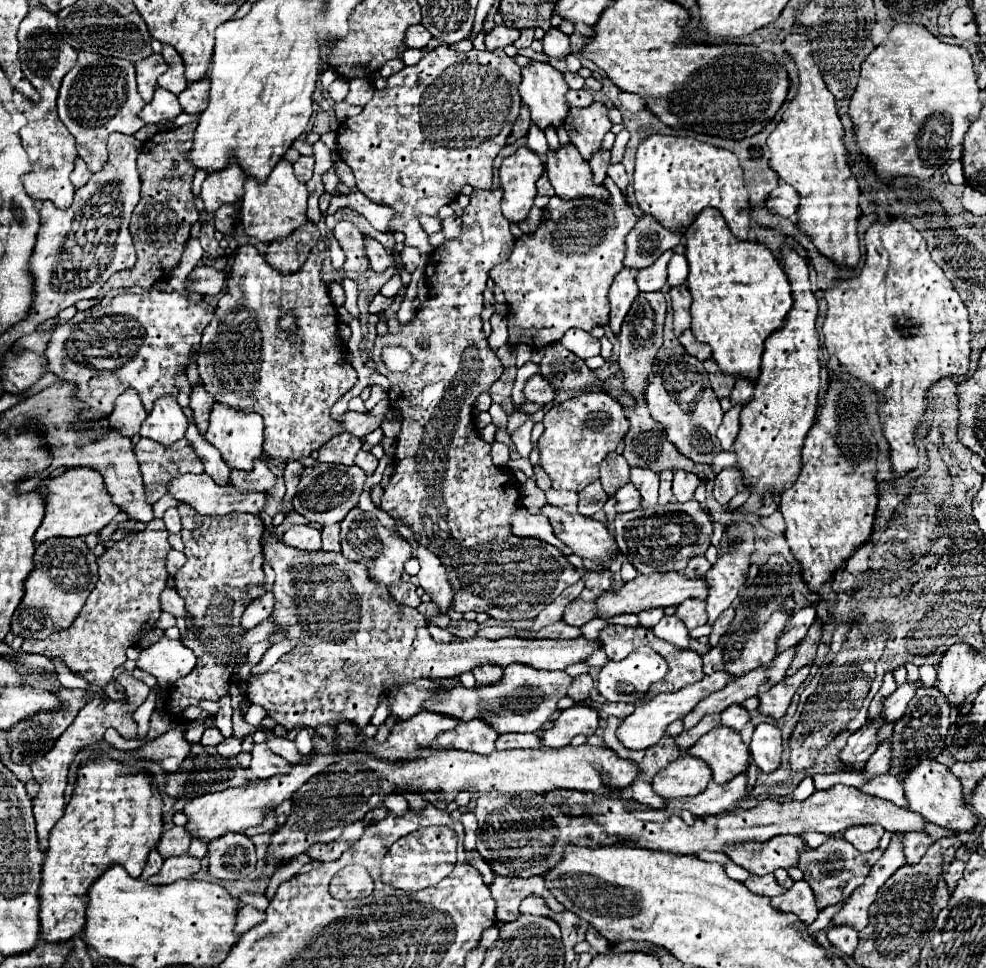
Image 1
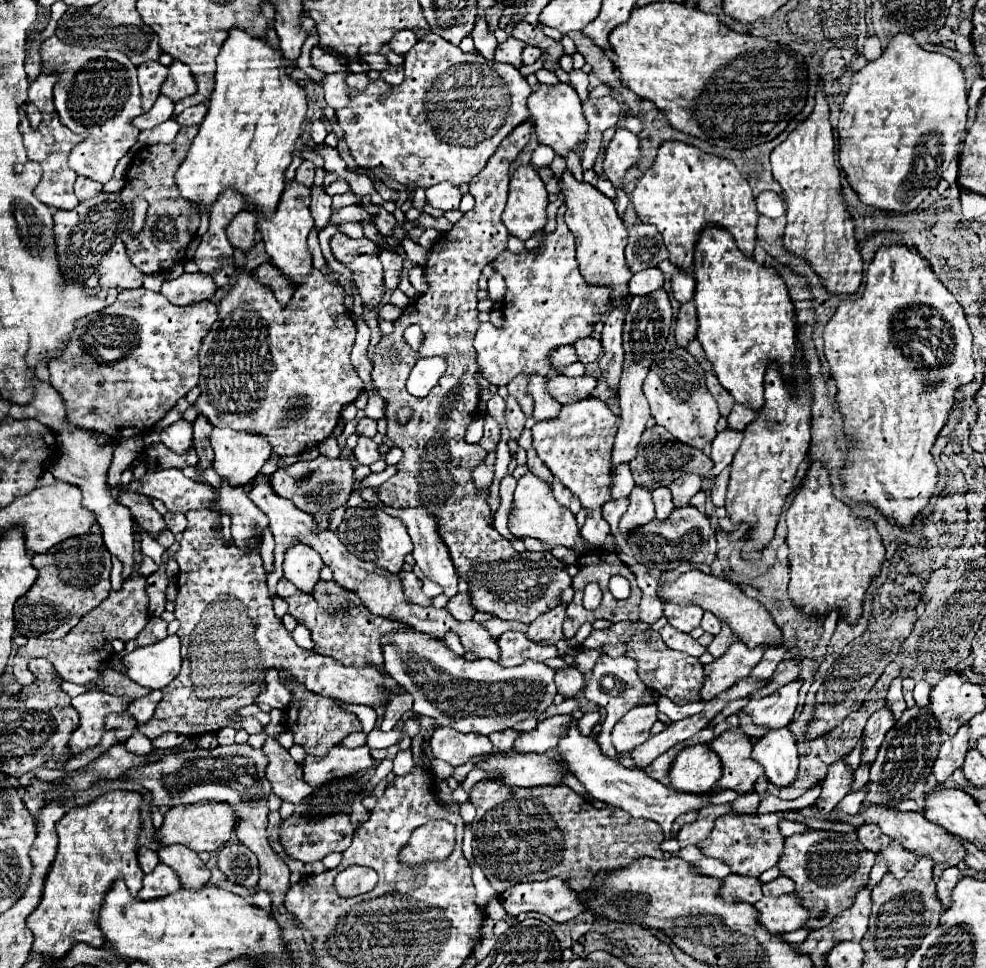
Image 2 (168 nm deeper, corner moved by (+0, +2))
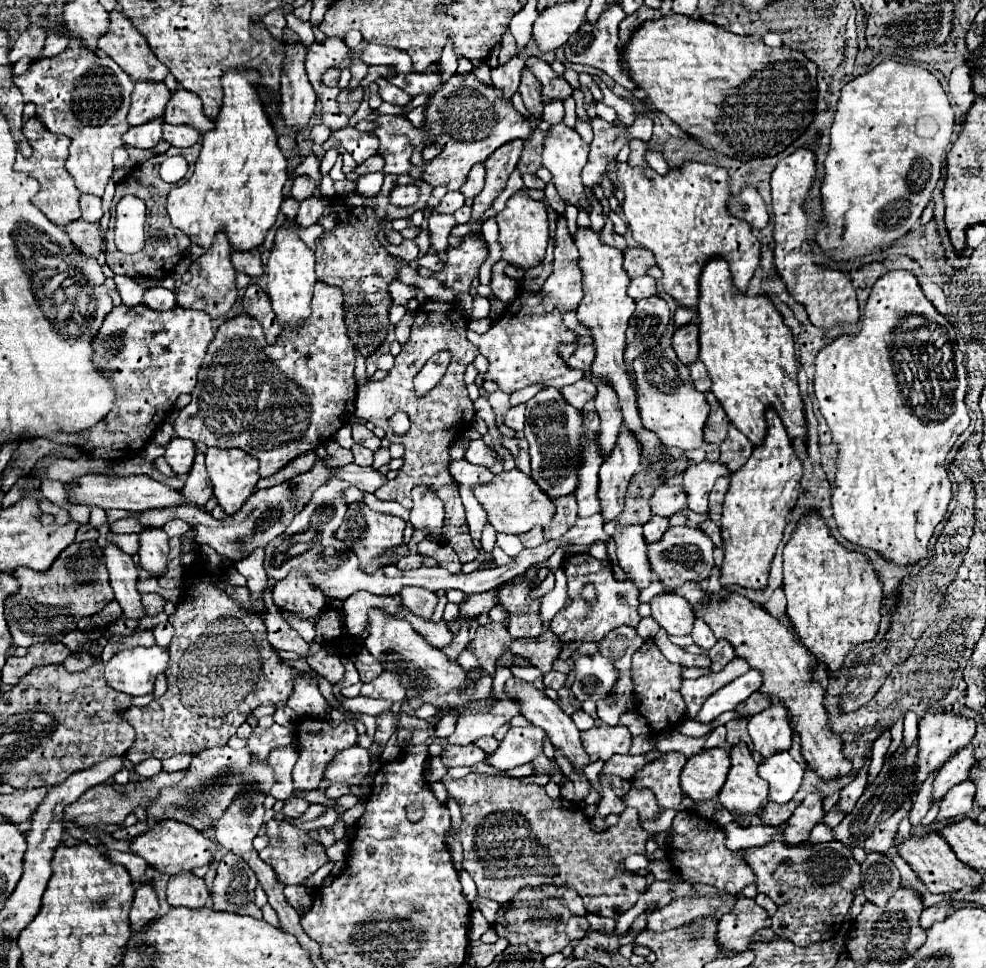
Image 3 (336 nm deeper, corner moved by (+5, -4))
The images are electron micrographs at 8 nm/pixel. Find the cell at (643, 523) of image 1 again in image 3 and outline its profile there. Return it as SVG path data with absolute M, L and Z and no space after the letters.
M680 525L680 527L670 527L660 541L648 543L648 561L654 575L664 583L666 591L674 591L686 581L702 581L710 577L710 571L714 567L712 551L714 543L708 535L702 535L702 529Z

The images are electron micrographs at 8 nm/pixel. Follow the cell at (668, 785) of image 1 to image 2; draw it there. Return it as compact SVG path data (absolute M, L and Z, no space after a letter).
M693 745L677 755L669 775L671 787L683 793L707 793L719 781L723 769L719 757L707 745Z

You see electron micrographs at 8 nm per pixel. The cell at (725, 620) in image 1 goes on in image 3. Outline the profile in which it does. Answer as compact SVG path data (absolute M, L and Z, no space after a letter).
M718 639L716 645L708 651L708 657L712 659L710 671L720 671L730 659L734 659L734 647L726 639Z

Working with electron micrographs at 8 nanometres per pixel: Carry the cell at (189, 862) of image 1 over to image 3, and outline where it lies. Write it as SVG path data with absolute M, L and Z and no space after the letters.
M140 883L136 897L130 909L130 925L134 931L140 931L148 921L156 919L160 911L160 901L152 883Z

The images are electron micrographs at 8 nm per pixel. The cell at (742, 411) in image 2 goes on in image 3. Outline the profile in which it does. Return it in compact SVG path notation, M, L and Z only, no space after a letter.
M730 425L728 437L724 439L724 443L720 443L720 461L726 463L730 471L736 471L736 467L740 467L752 453L752 447L752 441L734 425Z

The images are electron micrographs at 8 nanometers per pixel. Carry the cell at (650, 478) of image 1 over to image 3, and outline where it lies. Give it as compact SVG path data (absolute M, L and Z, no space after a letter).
M642 525L618 527L614 541L618 547L618 565L634 579L638 589L648 587L652 581L652 571L646 563L646 541L642 535Z

